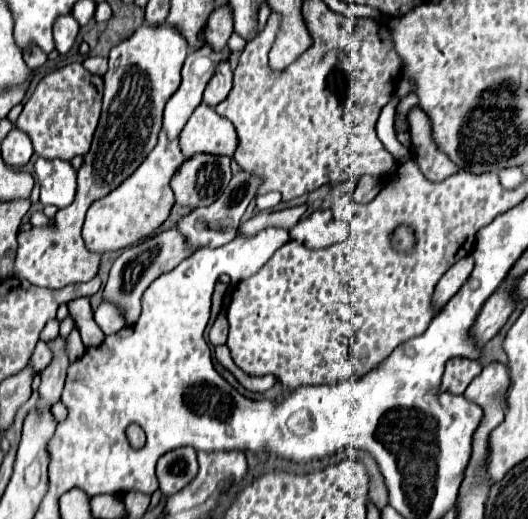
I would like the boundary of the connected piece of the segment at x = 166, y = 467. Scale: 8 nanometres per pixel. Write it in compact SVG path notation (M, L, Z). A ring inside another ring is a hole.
M175 448L161 456L157 462L159 490L165 496L173 496L183 490L197 476L197 454L193 448Z

